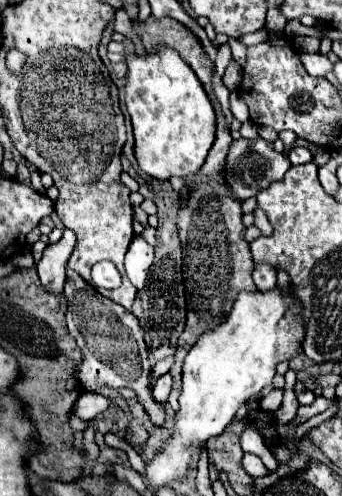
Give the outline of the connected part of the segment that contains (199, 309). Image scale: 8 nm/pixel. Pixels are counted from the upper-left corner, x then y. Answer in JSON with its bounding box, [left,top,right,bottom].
[168,121,256,409]

